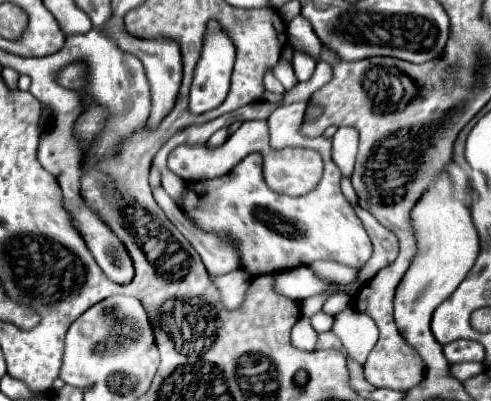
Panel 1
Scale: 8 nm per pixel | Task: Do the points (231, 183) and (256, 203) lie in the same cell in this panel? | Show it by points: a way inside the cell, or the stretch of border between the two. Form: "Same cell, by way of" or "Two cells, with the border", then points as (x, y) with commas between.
Same cell, by way of (246, 197)

